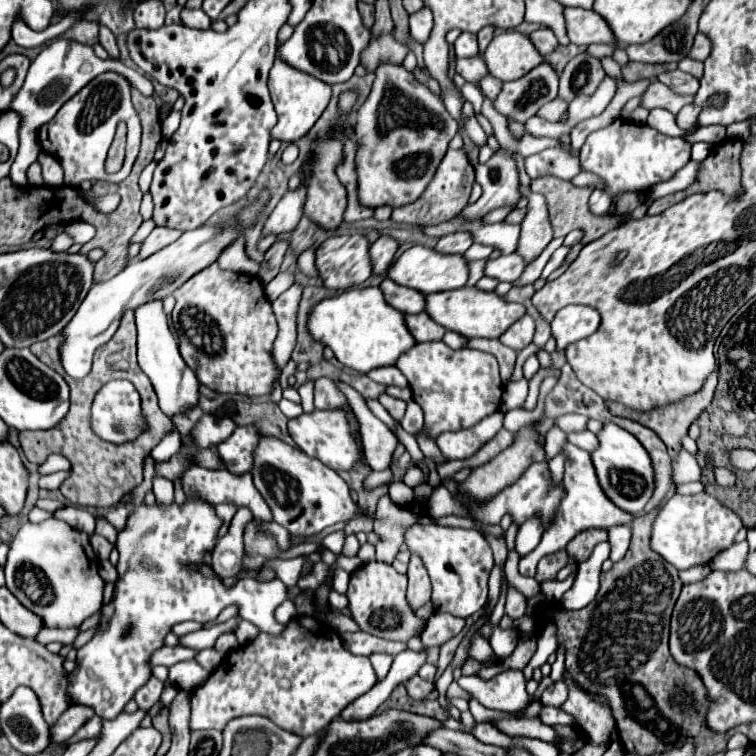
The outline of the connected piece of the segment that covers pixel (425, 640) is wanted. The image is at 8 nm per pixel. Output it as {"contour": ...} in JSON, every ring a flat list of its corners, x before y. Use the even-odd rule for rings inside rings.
{"contour":[[434,612,428,618,426,628,422,632,422,644,428,648,430,646,442,646,446,640,458,636,462,628,464,628,462,618,456,618,456,616,446,614,446,612]]}

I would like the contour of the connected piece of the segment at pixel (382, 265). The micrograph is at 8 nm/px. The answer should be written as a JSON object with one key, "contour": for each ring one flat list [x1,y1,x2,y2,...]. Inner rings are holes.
{"contour":[[380,236,380,238,370,246,370,260,372,260,374,276,382,276,382,278,384,278,384,276,388,274,396,250,398,250,398,244,396,244,396,240,390,238,390,236]]}

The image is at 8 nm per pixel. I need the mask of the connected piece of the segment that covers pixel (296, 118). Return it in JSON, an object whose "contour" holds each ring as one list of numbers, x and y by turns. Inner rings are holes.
{"contour":[[276,58,274,68,270,70,270,80,268,80,270,96,278,114,278,124,272,128,272,138,280,142,296,142,302,136,308,134,308,130,316,124,320,114,330,102,332,88,312,76,306,76,304,72,298,72,296,68,290,68,288,64,282,64,282,60]]}

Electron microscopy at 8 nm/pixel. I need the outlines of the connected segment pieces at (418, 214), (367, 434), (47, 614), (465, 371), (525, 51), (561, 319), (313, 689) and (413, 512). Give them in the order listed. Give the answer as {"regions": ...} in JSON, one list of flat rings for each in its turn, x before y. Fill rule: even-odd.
{"regions":[[[448,150,442,164,438,166,434,180,430,182,430,188,426,188,426,192,414,204,394,208,392,220,398,224,412,224,412,226,414,224,416,226,438,226,442,222,448,222,464,208,464,204,468,204,472,184,474,184,474,168,468,162,466,152,464,150]],[[334,380,338,390,346,396,350,408,354,410,360,432,362,432,362,444,364,444,364,458,372,470,386,470,392,462,394,448,398,444,396,436,388,430,384,422,380,422,368,408,366,400,360,392,356,392,350,384,344,384,342,380]],[[48,518,40,524,26,522,14,536,8,552,6,588,34,614,42,616,48,628,80,626,102,608,104,580,98,574,98,558,92,552,90,536,62,520]],[[444,342,416,344,410,352,398,358,396,366,408,378,412,398,424,412,422,432,426,438,436,440,442,432,472,428,500,408,504,388,498,374,498,362,488,352,472,348,452,350]],[[516,30,496,36,482,58,490,74,502,82,518,80,544,62,544,56,534,48,532,40]],[[570,304,556,312,552,320,552,336,558,348,566,348,570,342,590,336,598,328,598,312,584,304]],[[302,616,292,620,286,626,286,632,282,632,282,636,276,638,260,632,254,642,240,646,236,652,226,656,222,664,210,674,210,678,194,690,190,728,222,730,228,724,228,720,236,716,258,714,258,716,270,718,276,726,306,738,326,728,330,720,338,718,340,712,350,702,354,702,358,696,368,692,374,684,376,684,376,672,366,656,350,654,342,646,340,636,332,632,332,628,324,628,324,624,312,616]],[[390,494,380,496,376,506,378,520,374,522,374,532,384,540,376,546,376,560,392,564,404,543,406,528,424,516,424,506,426,502,412,502,408,506,402,506,396,504]]]}

